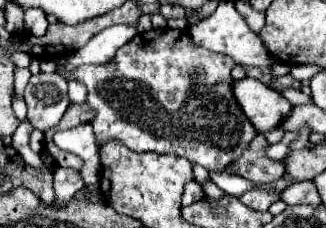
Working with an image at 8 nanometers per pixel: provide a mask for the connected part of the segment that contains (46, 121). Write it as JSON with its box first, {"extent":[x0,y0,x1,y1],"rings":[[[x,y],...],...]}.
{"extent":[24,72,70,132],"rings":[[[56,72],[32,76],[24,90],[24,100],[28,106],[28,122],[44,132],[60,122],[70,104],[66,80]]]}

